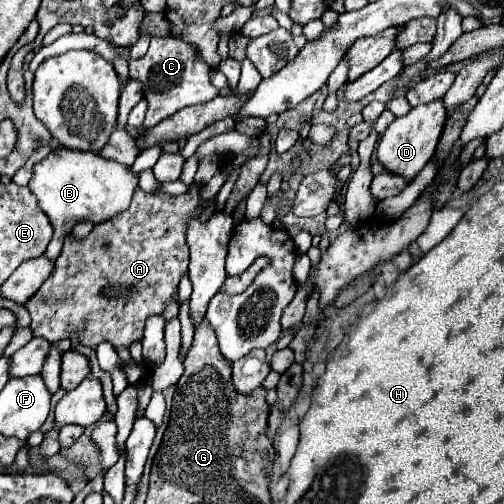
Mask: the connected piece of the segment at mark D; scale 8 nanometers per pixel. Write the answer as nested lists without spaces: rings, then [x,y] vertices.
[[[434,100],[430,104],[416,106],[406,116],[396,118],[386,128],[386,132],[382,134],[378,148],[376,148],[378,162],[382,164],[382,168],[390,174],[402,176],[406,182],[412,182],[418,176],[418,172],[428,164],[428,160],[434,156],[444,122],[446,122],[446,110],[444,110],[442,100]]]

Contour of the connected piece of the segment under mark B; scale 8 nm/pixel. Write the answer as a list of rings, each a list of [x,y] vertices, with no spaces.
[[[58,148],[58,152],[52,150],[42,162],[34,166],[34,176],[30,180],[32,194],[38,198],[40,208],[54,226],[54,236],[46,248],[46,256],[56,258],[60,254],[64,238],[78,222],[88,220],[102,224],[128,210],[136,188],[138,174],[134,174],[126,164],[106,160],[94,152],[78,152],[66,148]]]

